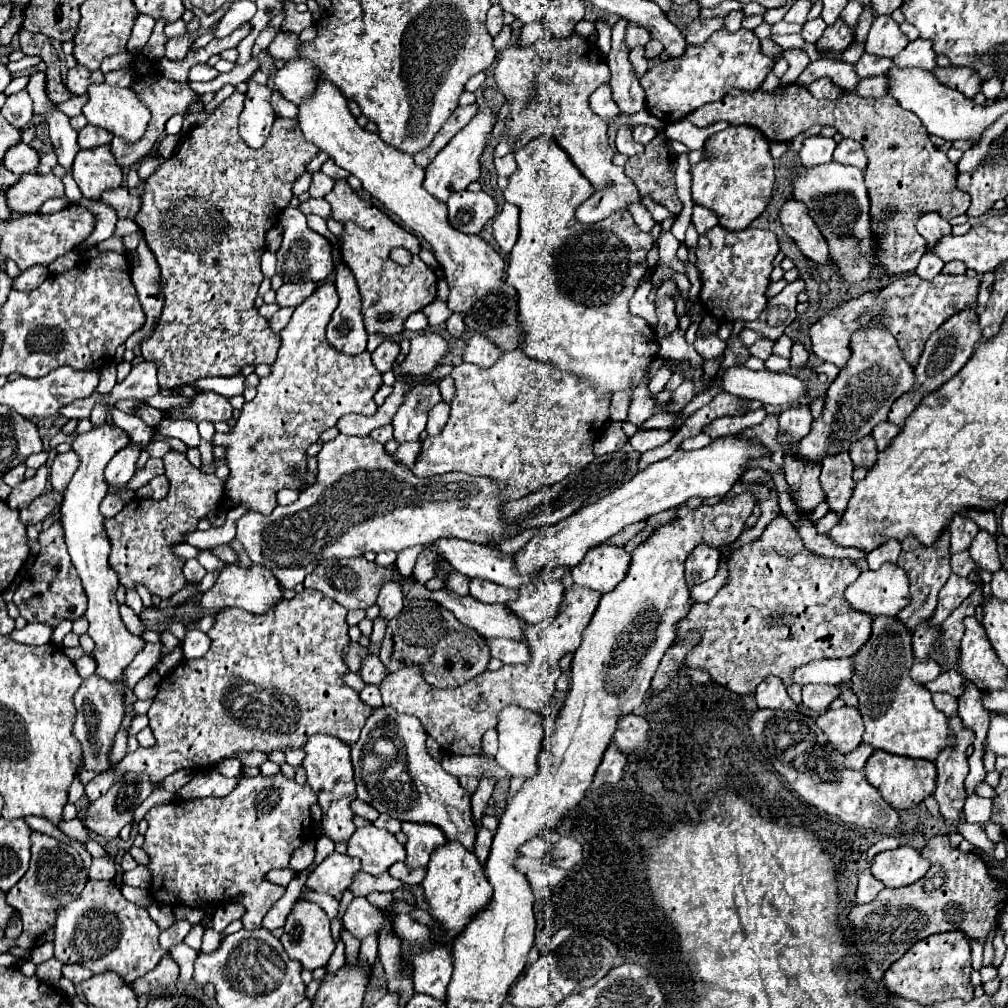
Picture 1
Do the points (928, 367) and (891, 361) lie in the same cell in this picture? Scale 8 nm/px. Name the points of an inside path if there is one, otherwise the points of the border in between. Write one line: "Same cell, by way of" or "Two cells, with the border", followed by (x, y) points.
Two cells, with the border (887, 421), (892, 405), (916, 386), (914, 369)

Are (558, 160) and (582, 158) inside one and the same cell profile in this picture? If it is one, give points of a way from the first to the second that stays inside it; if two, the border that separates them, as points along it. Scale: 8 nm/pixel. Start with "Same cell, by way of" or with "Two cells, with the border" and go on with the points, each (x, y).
Two cells, with the border (521, 149), (537, 136), (553, 136), (557, 144), (565, 150), (573, 164), (581, 171), (581, 174), (593, 185), (594, 192), (590, 197)

